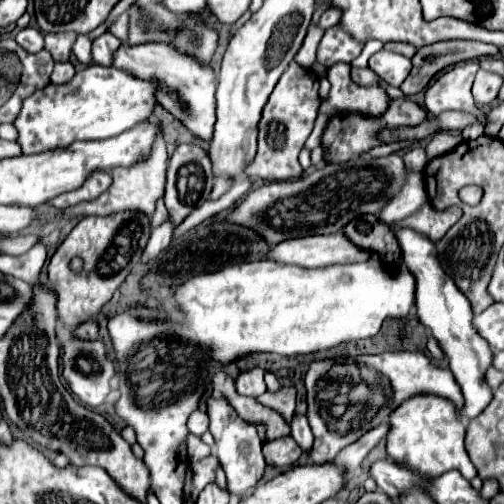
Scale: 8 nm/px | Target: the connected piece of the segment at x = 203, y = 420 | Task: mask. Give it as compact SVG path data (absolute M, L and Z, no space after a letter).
M194 411L188 419L188 431L196 437L200 437L204 431L208 431L208 415L204 411Z

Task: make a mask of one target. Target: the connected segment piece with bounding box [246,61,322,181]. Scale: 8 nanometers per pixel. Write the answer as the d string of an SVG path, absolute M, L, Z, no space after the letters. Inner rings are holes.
M292 61L280 81L276 83L268 103L264 105L262 119L258 123L258 153L254 161L248 165L246 175L254 179L270 179L270 181L284 181L284 179L296 179L302 175L302 167L298 163L298 153L304 147L304 141L308 139L314 119L320 107L318 97L318 77L312 69L300 67L296 61Z

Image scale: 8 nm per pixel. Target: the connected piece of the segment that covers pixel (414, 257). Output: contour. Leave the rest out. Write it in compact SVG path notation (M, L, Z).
M400 229L398 233L398 243L402 247L402 257L406 267L414 273L416 277L416 307L418 307L418 319L430 329L432 337L438 341L440 349L450 361L450 371L454 373L456 383L462 387L462 395L466 403L462 405L462 411L458 411L458 417L462 419L474 419L478 417L488 405L490 399L494 397L492 389L486 385L486 369L494 361L494 353L490 351L490 345L478 331L474 331L472 319L472 307L466 295L456 287L456 283L444 273L444 269L438 263L436 247L434 243L410 229Z

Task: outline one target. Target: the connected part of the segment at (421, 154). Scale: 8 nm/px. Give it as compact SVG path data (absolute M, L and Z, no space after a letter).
M412 147L408 151L408 157L404 159L404 163L406 163L408 171L424 171L424 167L428 163L428 155L426 155L424 147Z

